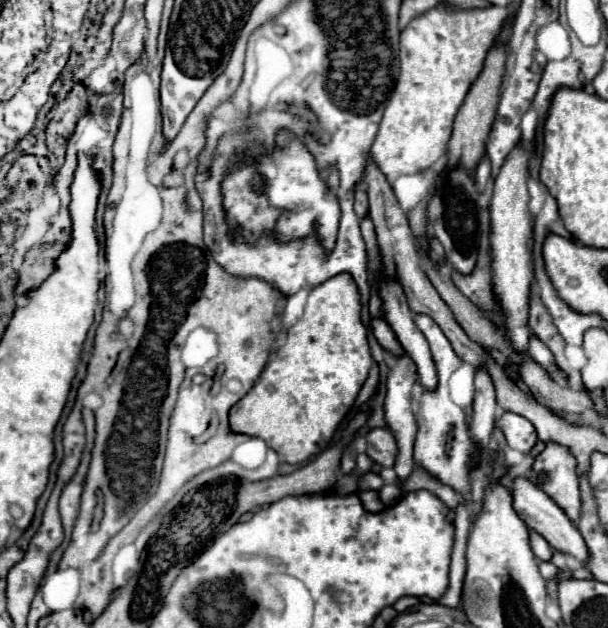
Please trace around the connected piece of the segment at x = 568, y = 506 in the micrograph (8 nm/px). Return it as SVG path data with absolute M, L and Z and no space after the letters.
M547 442L545 450L535 458L531 478L529 478L573 522L577 522L581 514L579 480L575 474L575 464L577 464L575 458L565 446Z

